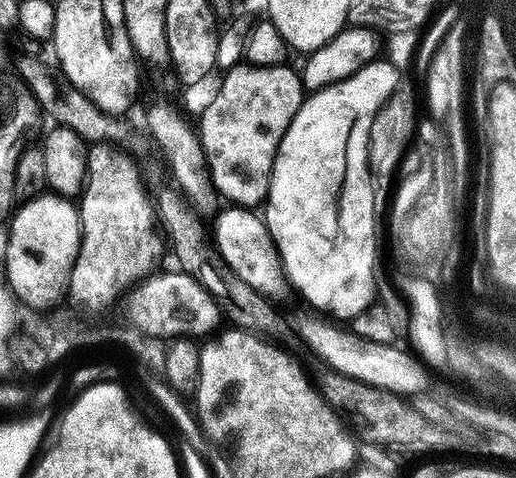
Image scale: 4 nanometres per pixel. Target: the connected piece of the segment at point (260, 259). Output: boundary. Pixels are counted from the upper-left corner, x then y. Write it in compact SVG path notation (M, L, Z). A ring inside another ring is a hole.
M230 205L223 208L215 216L212 241L221 257L244 283L267 297L274 297L274 294L286 287L285 270L265 220L255 213L255 210L243 206Z

